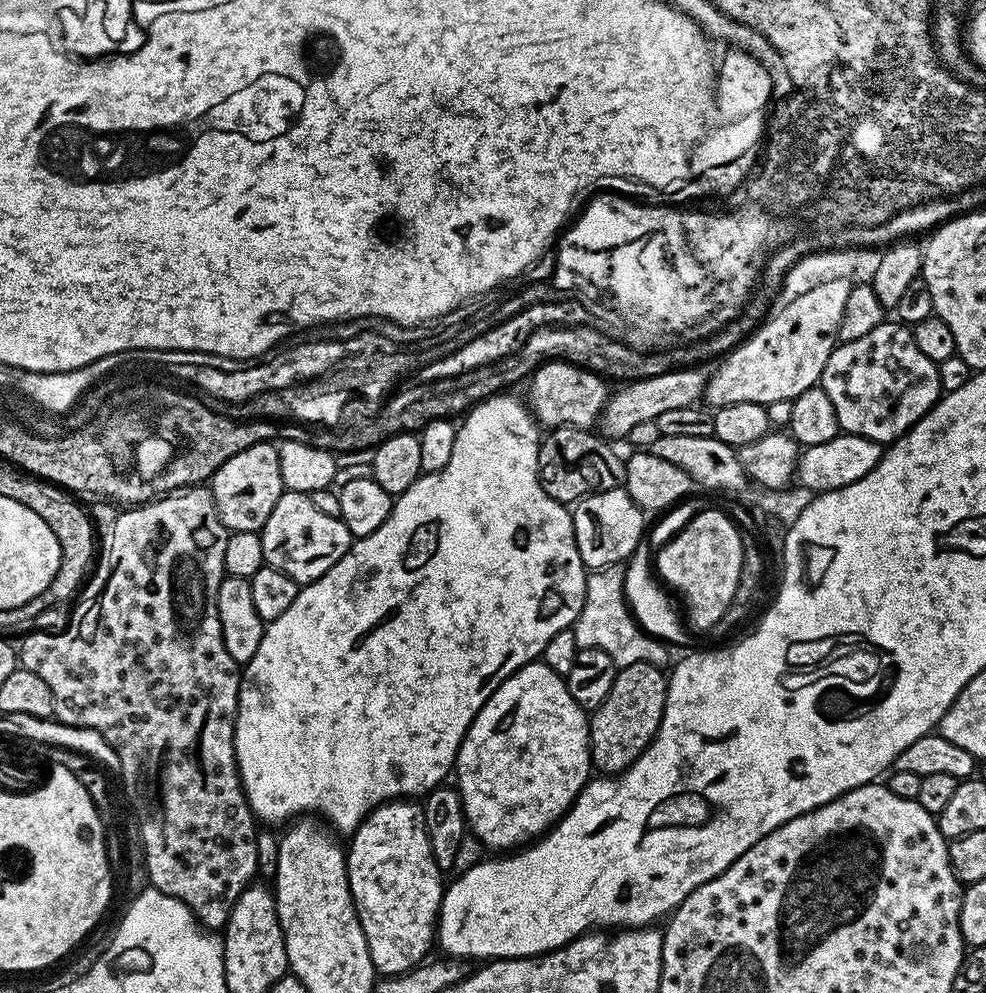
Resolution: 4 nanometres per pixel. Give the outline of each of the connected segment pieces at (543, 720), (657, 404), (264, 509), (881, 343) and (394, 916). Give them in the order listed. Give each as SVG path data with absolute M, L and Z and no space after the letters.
M542 662L525 664L513 676L507 676L498 686L498 690L494 690L494 694L490 694L490 698L482 706L482 710L478 710L474 722L466 730L466 734L462 738L460 749L456 755L456 767L454 769L454 780L456 776L454 787L460 793L467 831L475 836L485 849L519 849L521 846L527 845L533 838L543 836L549 828L554 827L557 820L561 820L568 813L568 809L571 808L574 801L578 798L578 794L584 789L584 785L590 779L592 749L588 746L588 721L589 717L584 709L578 706L578 702L574 702L574 698L570 698L570 690L565 677L558 675L554 670L550 670L550 666L546 666Z
M703 367L683 368L674 370L670 374L658 374L658 378L642 378L625 383L611 393L608 401L604 403L604 410L600 414L598 428L605 437L627 437L638 422L656 420L658 414L666 410L675 410L677 406L690 406L696 404L703 397L704 388L708 384L709 373Z
M265 442L234 454L216 469L210 479L212 501L218 510L218 518L229 533L258 532L266 526L266 518L278 506L278 498L286 491L282 482L282 468L278 466L278 447Z
M900 322L895 323L879 324L862 338L837 343L822 370L819 387L826 390L826 398L830 398L834 414L838 414L841 429L849 436L861 436L877 442L899 440L931 408L935 408L936 401L942 395L939 367L930 358L926 358L922 350L918 350L911 327Z
M404 798L380 804L356 827L350 840L352 845L346 848L348 889L362 926L362 934L366 934L372 964L380 976L397 976L408 972L417 964L425 963L429 955L427 952L434 948L438 936L438 913L446 887L445 881L440 881L442 873L430 850L421 805Z

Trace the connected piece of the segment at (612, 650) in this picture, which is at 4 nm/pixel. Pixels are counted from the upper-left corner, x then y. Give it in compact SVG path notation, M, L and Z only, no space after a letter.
M615 564L605 568L593 568L588 572L586 594L582 602L582 610L574 625L576 641L582 648L606 650L616 663L617 669L634 666L634 662L667 665L669 649L657 637L649 636L640 627L628 602L628 594L624 590L626 568L624 564Z

